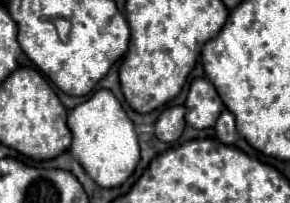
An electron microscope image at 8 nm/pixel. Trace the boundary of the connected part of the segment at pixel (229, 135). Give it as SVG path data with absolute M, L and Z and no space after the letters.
M223 110L217 124L215 124L215 132L217 132L217 140L221 144L233 146L237 142L237 130L235 130L235 120L233 114L229 110Z

